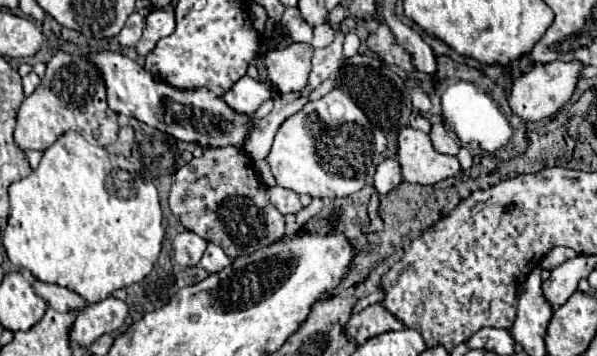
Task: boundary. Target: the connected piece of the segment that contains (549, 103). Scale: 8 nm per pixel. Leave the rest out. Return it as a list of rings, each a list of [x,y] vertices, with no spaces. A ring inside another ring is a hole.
[[[549,62],[549,64],[535,64],[527,74],[519,76],[509,92],[509,106],[511,112],[517,114],[523,122],[535,122],[541,118],[553,116],[573,94],[577,78],[581,76],[581,62]]]

